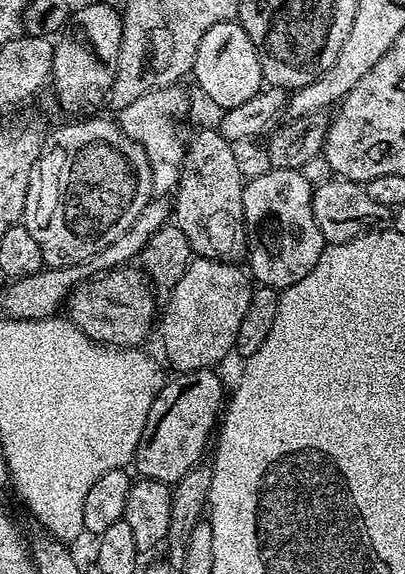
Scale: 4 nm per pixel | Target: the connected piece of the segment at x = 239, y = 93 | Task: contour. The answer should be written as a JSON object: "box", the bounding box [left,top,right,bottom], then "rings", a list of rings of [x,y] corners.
{"box":[192,20,263,111],"rings":[[[237,20],[216,23],[216,27],[208,27],[204,39],[200,39],[200,51],[196,51],[192,77],[198,80],[203,95],[212,104],[219,105],[219,110],[222,111],[245,103],[263,88],[258,52],[252,39],[248,39],[248,31],[244,31],[244,27]]]}

